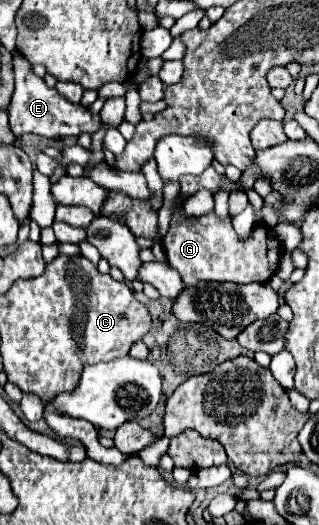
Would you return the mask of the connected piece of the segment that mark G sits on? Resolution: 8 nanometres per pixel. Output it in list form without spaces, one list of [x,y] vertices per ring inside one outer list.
[[[181,212],[175,214],[169,232],[165,234],[163,240],[163,248],[167,252],[169,258],[169,266],[173,266],[179,274],[181,280],[185,284],[197,284],[199,280],[205,282],[235,282],[235,284],[251,284],[251,282],[267,282],[279,264],[279,256],[281,256],[281,244],[277,242],[277,238],[273,234],[267,234],[265,226],[255,226],[253,234],[245,240],[239,242],[237,234],[231,226],[231,218],[227,220],[219,220],[213,212],[201,218],[183,218]]]

